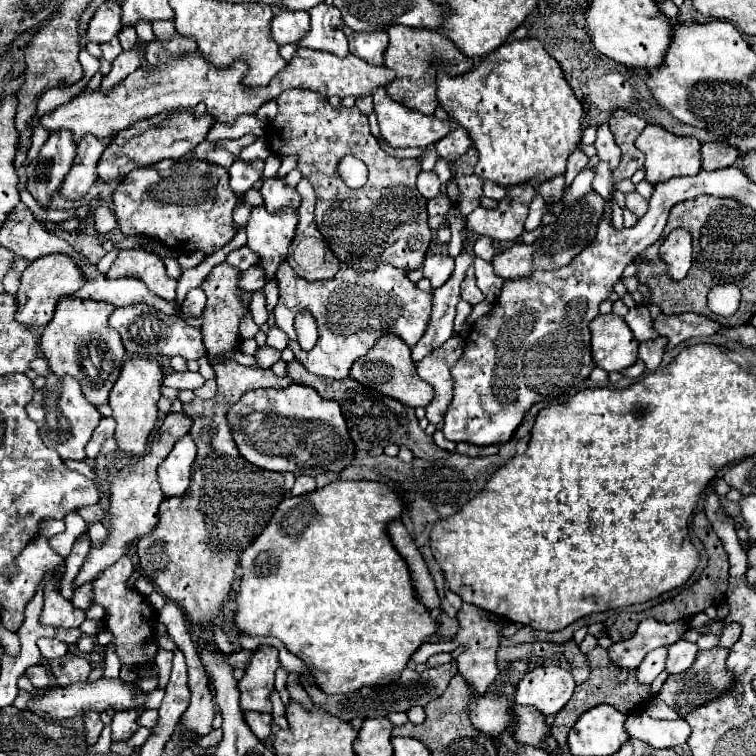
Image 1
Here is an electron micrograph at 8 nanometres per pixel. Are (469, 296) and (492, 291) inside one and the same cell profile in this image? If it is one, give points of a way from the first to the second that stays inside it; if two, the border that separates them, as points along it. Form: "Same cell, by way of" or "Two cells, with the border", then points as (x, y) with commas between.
Two cells, with the border (472, 266), (475, 270), (476, 284), (478, 285), (478, 288), (484, 293), (485, 299)

